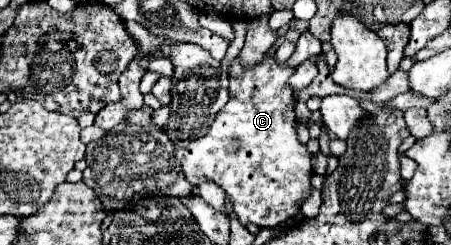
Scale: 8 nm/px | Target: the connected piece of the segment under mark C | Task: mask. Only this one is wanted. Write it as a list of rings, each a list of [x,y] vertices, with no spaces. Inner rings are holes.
[[[266,54],[252,68],[242,66],[240,58],[230,62],[230,100],[216,114],[206,136],[194,140],[190,146],[176,150],[174,156],[182,164],[186,180],[198,188],[204,180],[212,180],[220,186],[234,204],[234,214],[240,224],[256,224],[260,228],[274,228],[280,222],[298,214],[298,206],[310,196],[310,176],[312,176],[312,156],[296,138],[296,116],[294,116],[294,92],[288,78],[296,68],[288,62],[276,62],[274,54]]]

